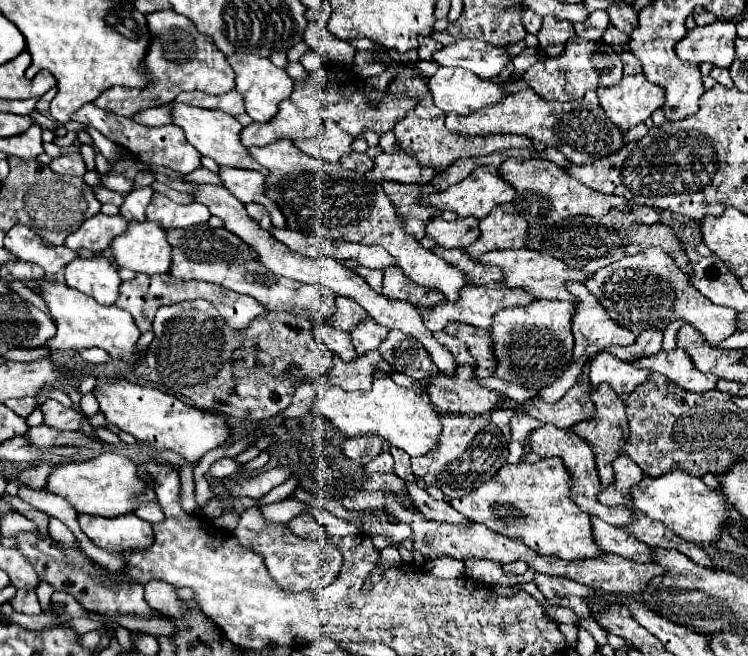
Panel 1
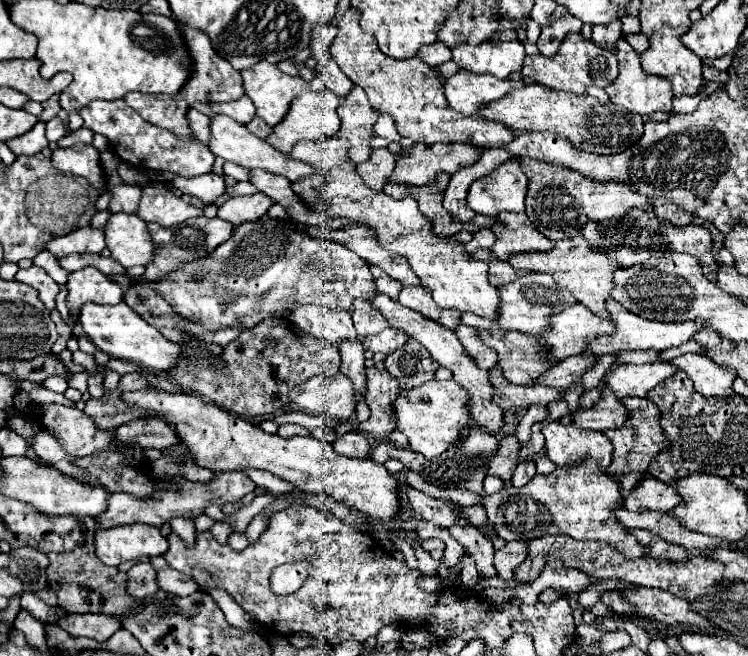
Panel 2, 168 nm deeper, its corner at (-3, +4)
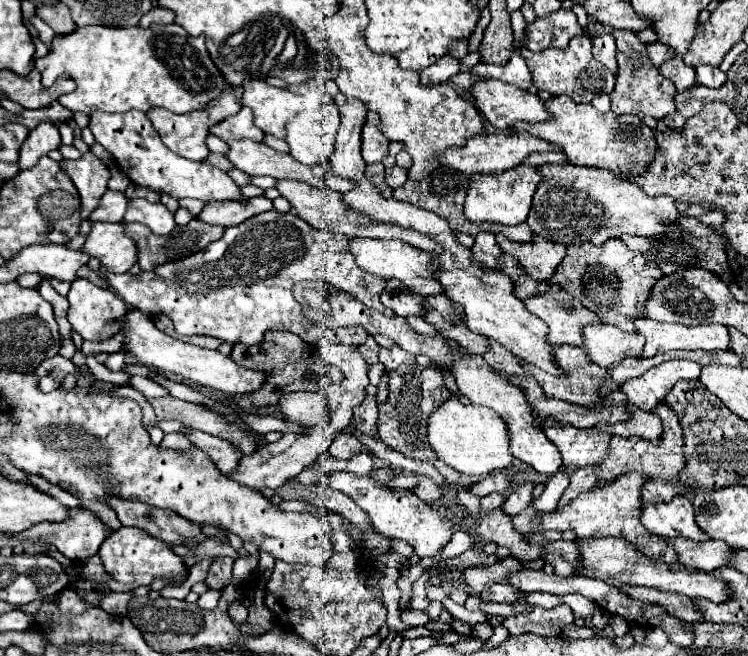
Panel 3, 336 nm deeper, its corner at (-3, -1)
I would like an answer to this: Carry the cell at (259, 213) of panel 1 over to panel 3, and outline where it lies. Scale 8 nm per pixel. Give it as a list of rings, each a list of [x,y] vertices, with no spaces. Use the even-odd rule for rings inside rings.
[[[258,196],[258,198],[248,198],[242,202],[228,200],[228,202],[208,202],[208,206],[198,214],[200,220],[208,224],[220,224],[220,226],[236,226],[242,224],[244,220],[272,210],[272,200]]]

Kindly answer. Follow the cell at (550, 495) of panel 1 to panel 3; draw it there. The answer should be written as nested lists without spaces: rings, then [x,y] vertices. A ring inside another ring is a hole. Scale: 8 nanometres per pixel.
[[[628,472],[622,474],[614,480],[598,480],[596,486],[588,492],[582,492],[580,496],[576,496],[574,500],[570,500],[570,504],[556,508],[552,512],[538,512],[534,510],[532,502],[522,510],[522,514],[514,514],[512,518],[512,526],[516,532],[520,532],[526,538],[532,538],[536,534],[542,534],[546,530],[574,530],[578,540],[586,540],[586,538],[600,538],[600,536],[614,536],[614,538],[622,538],[624,542],[630,542],[636,546],[638,552],[642,552],[644,556],[658,560],[658,562],[666,562],[672,564],[676,562],[676,552],[672,546],[666,544],[664,538],[650,534],[638,520],[640,516],[640,486],[644,484],[644,476],[640,476],[638,472]]]

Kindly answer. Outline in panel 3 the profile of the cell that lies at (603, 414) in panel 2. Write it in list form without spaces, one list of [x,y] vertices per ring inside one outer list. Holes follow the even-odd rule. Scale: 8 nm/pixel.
[[[626,406],[626,412],[630,414],[630,420],[612,428],[612,434],[640,436],[640,438],[646,438],[652,442],[656,442],[660,438],[662,422],[656,420],[656,416],[652,416],[652,412],[644,412],[640,408],[632,408],[632,406]]]

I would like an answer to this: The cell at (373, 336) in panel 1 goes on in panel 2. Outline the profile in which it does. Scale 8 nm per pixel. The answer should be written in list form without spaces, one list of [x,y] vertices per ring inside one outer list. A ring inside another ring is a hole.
[[[388,327],[388,329],[372,335],[372,337],[366,337],[362,341],[362,345],[366,349],[370,349],[372,353],[380,353],[380,355],[386,357],[386,355],[392,355],[392,351],[404,347],[406,341],[408,341],[408,335],[406,333],[398,333],[396,329]]]

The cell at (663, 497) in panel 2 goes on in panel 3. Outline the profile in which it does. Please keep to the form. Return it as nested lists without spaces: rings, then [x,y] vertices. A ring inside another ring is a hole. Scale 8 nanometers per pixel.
[[[682,494],[674,496],[670,502],[644,502],[640,522],[644,528],[648,528],[648,532],[662,538],[680,536],[696,542],[708,540],[708,534],[702,532],[694,522],[694,508],[690,500]]]

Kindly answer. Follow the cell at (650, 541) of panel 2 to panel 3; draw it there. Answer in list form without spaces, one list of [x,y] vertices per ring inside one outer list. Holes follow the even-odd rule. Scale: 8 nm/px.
[[[666,538],[666,542],[676,550],[680,564],[696,568],[696,570],[700,568],[704,572],[726,566],[728,556],[732,552],[732,548],[720,540],[694,542],[686,538]]]

